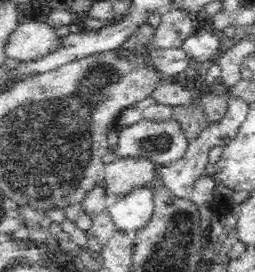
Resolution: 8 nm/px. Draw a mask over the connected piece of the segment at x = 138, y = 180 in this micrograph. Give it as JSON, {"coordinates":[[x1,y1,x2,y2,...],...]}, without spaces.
{"coordinates":[[119,157,104,168,106,191,112,200,147,185,155,178,156,164,145,157]]}

